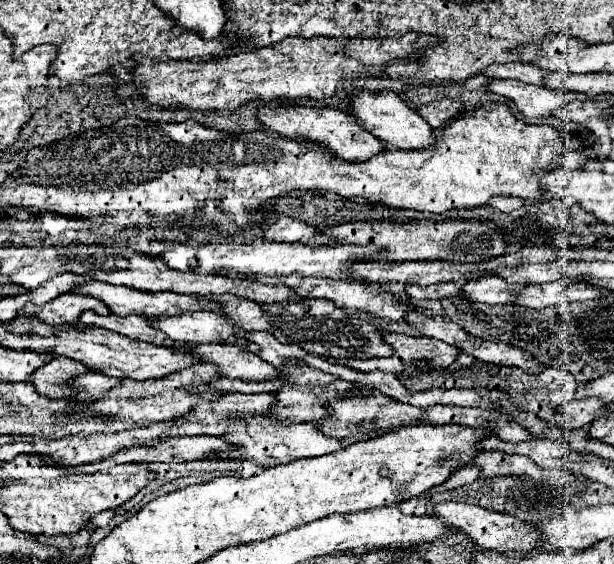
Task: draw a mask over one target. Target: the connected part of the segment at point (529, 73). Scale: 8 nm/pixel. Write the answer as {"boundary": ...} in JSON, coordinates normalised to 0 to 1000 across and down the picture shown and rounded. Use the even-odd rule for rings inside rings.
{"boundary":[[[819,112],[819,115],[793,119],[787,133],[803,137],[803,140],[845,140],[852,147],[884,151],[891,126],[875,119],[871,112]]]}

